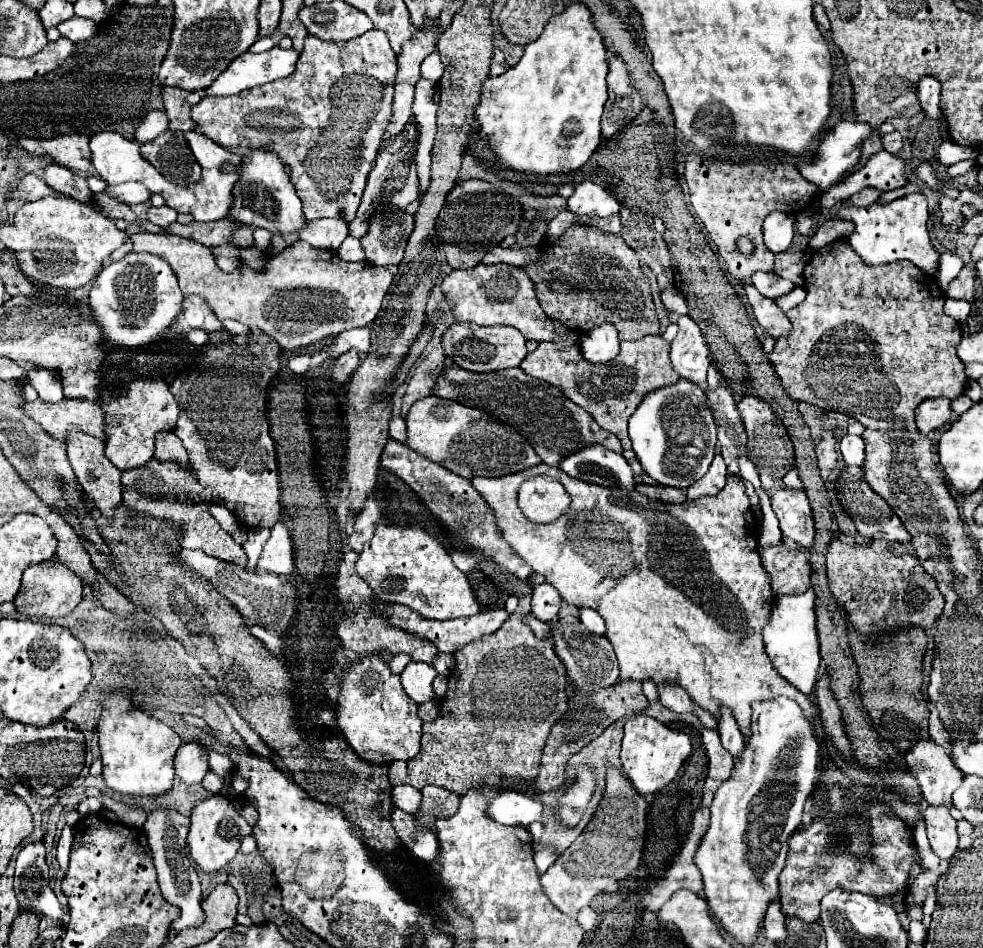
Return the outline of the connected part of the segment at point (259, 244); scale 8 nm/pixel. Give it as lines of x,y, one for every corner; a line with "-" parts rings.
256,228
253,232
253,237
253,247
255,247
255,249
261,249
261,251
263,251
265,247
269,247
269,239
271,239
271,234
267,230

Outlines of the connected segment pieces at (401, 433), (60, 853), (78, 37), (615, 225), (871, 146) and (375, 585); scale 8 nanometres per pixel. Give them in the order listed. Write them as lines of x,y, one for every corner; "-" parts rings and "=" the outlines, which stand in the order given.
399,415
391,417
391,421
389,421
389,437
405,443
405,435
407,435
405,433
405,421
=
65,827
63,833
61,833
61,839
57,843
57,861
59,861
59,865
61,865
63,871
67,871
67,867
69,867
71,847
73,847
73,829
=
71,17
67,21
63,21
59,27
59,33
75,43
79,41
89,41
93,39
93,35
97,33
97,23
91,21
91,19
85,19
85,17
=
611,215
611,217
605,217
605,219
593,219
591,223
583,223
583,225
599,229
599,231
605,231
605,233
615,233
615,235
621,231
619,215
=
873,135
869,141
865,141
865,145
863,145
863,155
861,155
861,167
867,163
867,159
873,155
873,153
877,153
877,151
881,151
883,147
881,147
881,139
879,139
879,135
=
379,525
373,539
365,543
355,569
383,601
407,605
425,619
445,621
469,617
481,611
465,573
455,567
445,547
439,545
421,527

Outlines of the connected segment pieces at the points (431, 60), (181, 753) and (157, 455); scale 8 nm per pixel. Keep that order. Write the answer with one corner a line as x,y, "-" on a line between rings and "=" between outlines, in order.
431,53
423,63
421,63
421,77
423,79
431,79
431,81
439,81
443,75
443,63
439,53
=
185,743
177,749
177,755
173,759
175,765
175,775
187,783
187,785
197,785
203,781
207,775
207,755
193,743
=
161,431
161,435
157,435
153,459
157,459
157,461
173,461
181,469
189,469
187,451
185,451
183,443
177,439
177,435
173,431

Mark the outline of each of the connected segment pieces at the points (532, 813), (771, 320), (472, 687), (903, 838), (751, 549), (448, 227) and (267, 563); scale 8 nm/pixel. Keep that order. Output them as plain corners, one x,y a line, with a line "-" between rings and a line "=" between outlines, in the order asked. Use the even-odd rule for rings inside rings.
501,791
489,805
487,813
493,821
503,825
531,825
543,817
545,805
527,793
=
751,285
745,287
745,295
753,307
753,315
757,319
757,323
761,325
761,329
765,331
765,335
773,337
775,341
781,335
791,335
791,323
787,319
787,315
775,305
775,301
759,295
759,291
=
521,613
509,615
509,619
503,623
503,627
499,631
495,631
491,635
485,635
481,639
475,639
475,641
471,641
469,645
465,645
463,649
459,649
455,653
455,669
449,675
449,689
447,689
445,701
441,703
441,717
437,721
433,721
433,723
423,725
421,751
413,759
389,763
389,781
391,781
391,785
407,783
407,785
413,785
417,789
423,789
425,785
439,785
439,787
445,787
449,791
455,791
457,795
465,795
465,791
469,791
471,787
477,787
481,783
489,783
489,785
495,785
499,789
513,789
513,785
517,785
515,781
527,781
527,779
537,777
539,767
541,767
541,755
543,755
545,741
547,741
553,725
557,723
557,719
561,719
561,715
567,711
567,699
569,699
567,689
569,689
569,685
567,685
565,665
555,655
551,639
537,639
537,635
533,635
531,627
525,623
523,617
525,615
521,615
=
873,803
869,809
865,809
865,815
871,819
871,835
873,835
873,843
875,843
875,847
873,847
875,861
863,861
863,859
857,859
857,857
843,853
843,849
833,849
833,829
827,829
823,821
813,821
809,827
799,829
789,837
787,863
779,875
779,901
781,901
781,911
785,913
785,917
799,917
805,923
817,921
819,919
819,901
823,899
823,895
827,891
837,887
851,889
851,891
863,891
869,895
891,895
891,893
907,889
911,879
917,877
917,873
921,871
919,853
915,849
913,833
905,827
905,823
901,819
893,817
891,811
879,803
=
545,463
537,465
537,467
529,467
521,473
513,473
513,475
505,475
505,477
497,477
497,479
489,479
489,477
477,477
477,479
471,479
471,485
473,489
479,491
479,495
485,499
485,503
489,505
489,509
493,511
493,517
495,517
495,523
497,523
497,529
501,531
501,537
513,547
513,551
517,551
517,555
521,555
521,559
525,559
525,563
531,565
533,571
541,573
545,577
547,583
551,583
563,597
563,601
575,605
575,607
589,607
589,609
595,609
607,623
607,639
613,643
613,649
615,649
615,655
617,655
617,661
619,661
619,669
621,669
621,675
619,675
619,681
647,681
651,679
655,685
665,685
665,683
675,683
677,687
683,687
695,705
699,705
701,709
709,711
717,721
719,721
719,709
721,707
727,707
731,709
737,725
739,725
739,731
743,733
743,739
749,741
749,719
751,719
751,703
753,701
761,701
761,699
775,699
775,697
789,697
793,701
797,701
803,711
805,711
805,717
815,725
815,719
817,719
817,707
813,705
813,701
801,693
799,689
795,689
793,685
789,685
779,673
777,669
771,665
767,653
765,653
765,643
761,639
761,631
765,627
765,623
769,623
769,611
773,609
773,593
771,593
771,587
769,587
769,579
761,567
761,561
759,561
759,555
757,555
757,521
755,521
755,515
749,507
749,497
745,493
745,481
739,477
739,475
729,475
727,477
727,485
717,493
717,495
703,495
695,501
685,501
685,503
679,503
679,505
663,505
661,501
651,501
643,495
639,495
637,491
631,491
631,493
623,493
619,489
605,489
605,487
597,487
597,485
589,485
589,483
581,483
581,479
573,479
569,475
565,475
559,467
549,467
-
533,475
547,475
547,477
553,477
557,479
565,489
567,493
571,495
571,507
569,507
569,523
567,521
559,521
559,523
551,523
551,525
535,525
531,523
517,507
517,491
519,491
519,485
533,477
-
573,519
575,519
575,535
567,535
569,527
573,525
=
467,179
451,189
437,217
437,239
443,245
451,269
475,267
485,253
497,247
507,235
515,235
521,227
525,209
517,197
497,189
489,181
=
279,521
271,529
271,537
265,543
263,555
259,559
259,569
271,571
275,575
293,575
295,559
293,559
291,533
283,521

